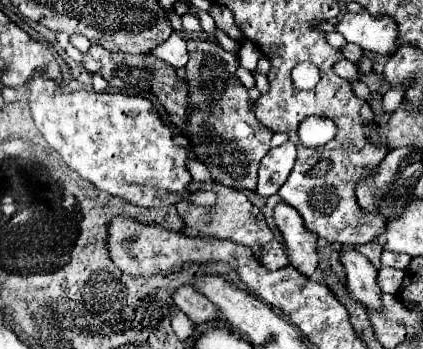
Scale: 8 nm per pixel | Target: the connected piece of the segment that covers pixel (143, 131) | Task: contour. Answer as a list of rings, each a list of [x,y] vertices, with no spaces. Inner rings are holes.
[[[35,74],[27,90],[29,108],[35,126],[47,144],[75,170],[99,190],[127,200],[135,206],[171,206],[183,200],[191,184],[187,170],[189,154],[173,142],[173,130],[161,120],[151,100],[127,94],[49,94]],[[47,104],[47,108],[39,108]]]

